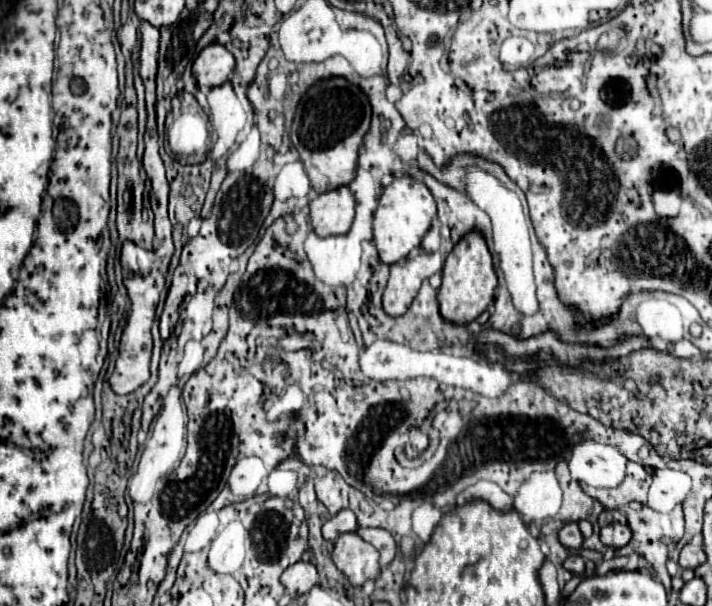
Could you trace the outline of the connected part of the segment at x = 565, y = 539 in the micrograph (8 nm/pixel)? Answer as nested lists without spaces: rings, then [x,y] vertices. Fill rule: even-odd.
[[[575,522],[565,524],[565,526],[561,528],[559,538],[561,538],[561,544],[563,544],[565,548],[569,548],[569,550],[579,550],[581,544],[583,544],[583,534],[581,534],[581,530],[579,530],[579,526],[577,526]]]

